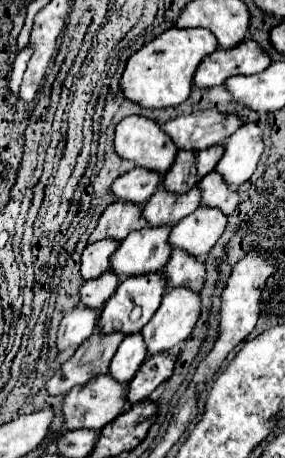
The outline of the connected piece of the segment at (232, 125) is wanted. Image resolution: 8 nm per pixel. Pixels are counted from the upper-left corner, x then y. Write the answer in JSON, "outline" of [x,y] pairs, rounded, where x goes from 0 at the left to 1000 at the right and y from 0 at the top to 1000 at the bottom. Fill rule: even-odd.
{"outline":[[[712,240],[593,262],[565,279],[614,310],[621,328],[719,328],[754,314],[782,314],[839,275],[846,262],[832,253]]]}

